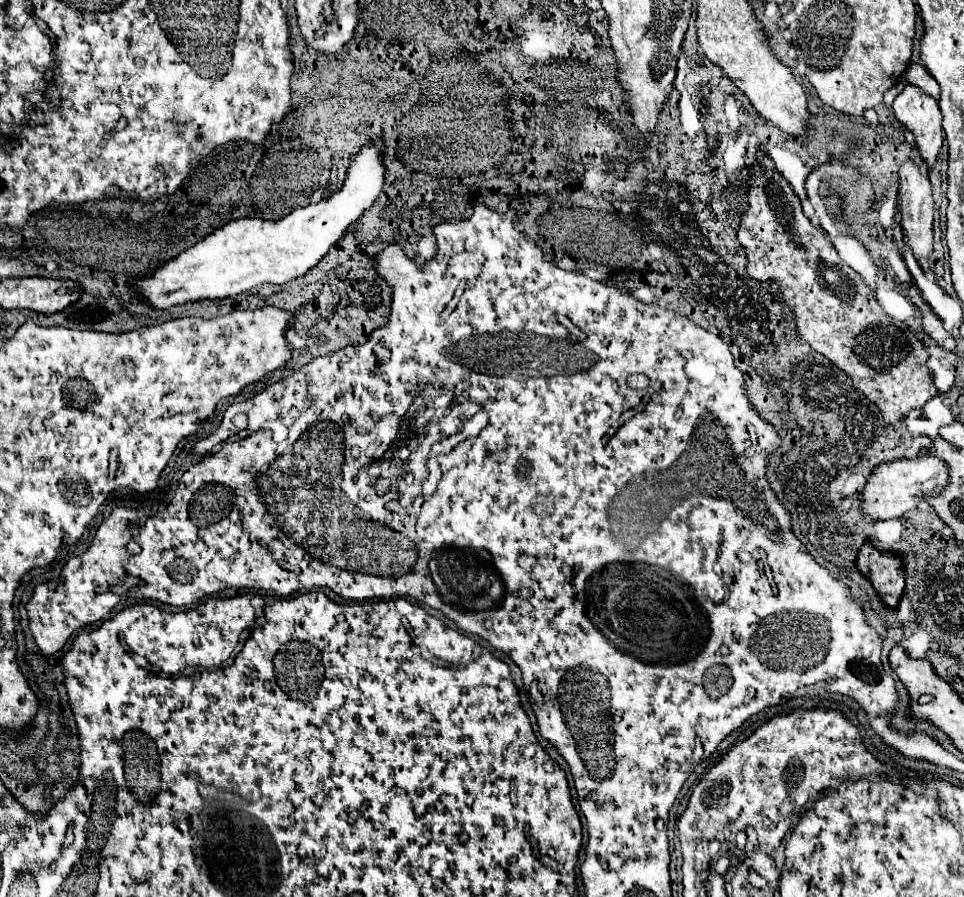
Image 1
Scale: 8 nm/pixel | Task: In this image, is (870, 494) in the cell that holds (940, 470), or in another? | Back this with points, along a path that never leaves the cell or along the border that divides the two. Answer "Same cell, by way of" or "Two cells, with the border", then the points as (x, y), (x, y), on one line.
Same cell, by way of (905, 482)

